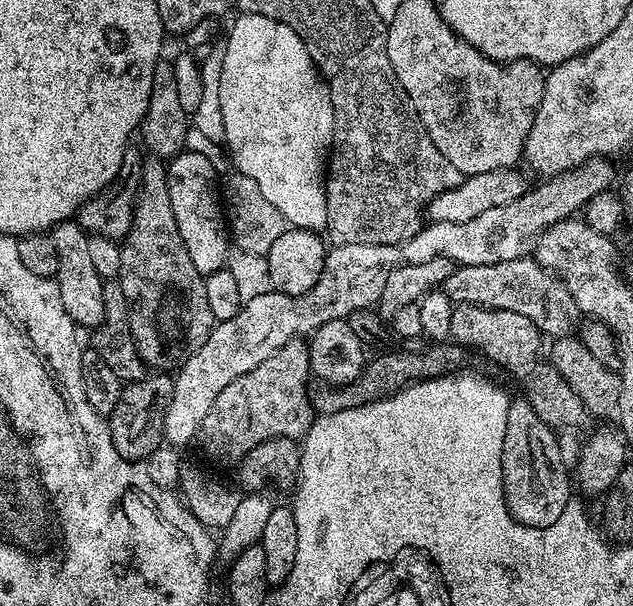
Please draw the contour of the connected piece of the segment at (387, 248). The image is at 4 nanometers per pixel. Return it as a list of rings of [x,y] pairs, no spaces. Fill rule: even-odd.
[[[590,158],[583,166],[575,170],[566,170],[554,178],[539,181],[539,186],[531,185],[518,199],[510,204],[503,204],[496,208],[487,209],[480,216],[473,217],[464,223],[433,222],[423,225],[418,234],[410,238],[409,242],[396,245],[368,245],[348,244],[331,247],[326,254],[324,268],[320,279],[306,293],[300,296],[288,296],[282,291],[271,290],[263,296],[242,304],[239,313],[230,319],[217,321],[208,340],[197,349],[197,352],[180,365],[175,373],[172,399],[165,410],[165,420],[162,425],[163,439],[175,448],[195,439],[204,416],[211,410],[216,397],[220,392],[242,375],[258,367],[274,355],[284,344],[295,338],[302,338],[312,334],[331,320],[348,318],[358,310],[367,310],[375,307],[382,292],[389,273],[396,267],[405,264],[424,264],[427,260],[448,258],[458,266],[475,266],[476,264],[504,264],[504,260],[525,258],[538,245],[538,238],[549,226],[563,222],[565,218],[575,217],[578,209],[589,207],[593,198],[599,198],[607,193],[610,186],[615,185],[616,174],[610,167],[611,163],[604,158]]]

